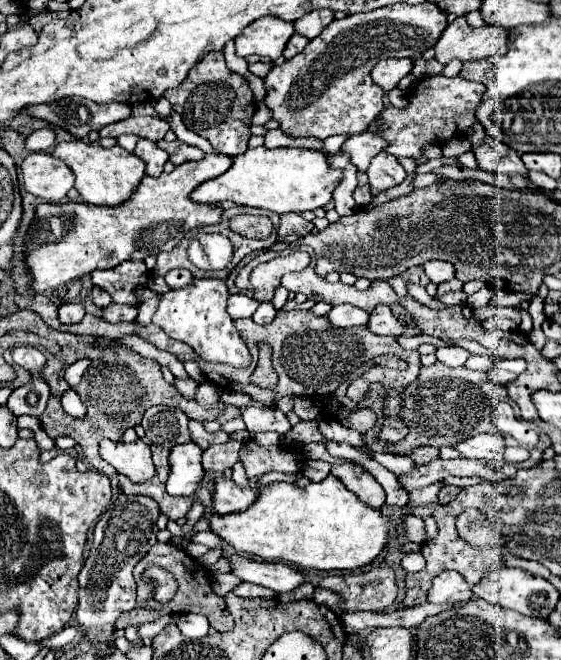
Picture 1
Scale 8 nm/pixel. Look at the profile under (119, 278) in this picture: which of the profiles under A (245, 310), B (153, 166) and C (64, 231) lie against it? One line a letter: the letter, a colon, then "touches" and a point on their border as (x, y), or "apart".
A: apart
B: apart
C: touches (116, 265)

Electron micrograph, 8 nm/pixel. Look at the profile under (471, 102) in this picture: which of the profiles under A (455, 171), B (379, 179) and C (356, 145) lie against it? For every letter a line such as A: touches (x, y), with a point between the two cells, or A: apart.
A: apart
B: touches (391, 154)
C: touches (385, 139)

